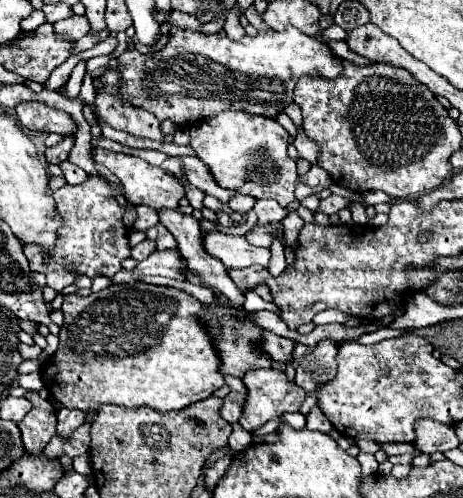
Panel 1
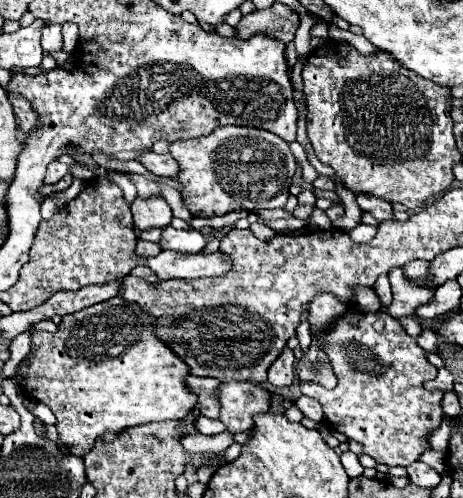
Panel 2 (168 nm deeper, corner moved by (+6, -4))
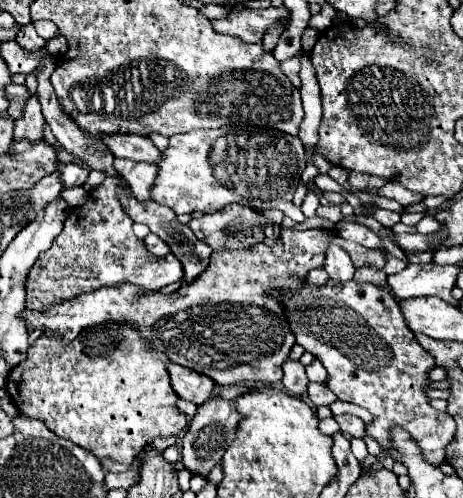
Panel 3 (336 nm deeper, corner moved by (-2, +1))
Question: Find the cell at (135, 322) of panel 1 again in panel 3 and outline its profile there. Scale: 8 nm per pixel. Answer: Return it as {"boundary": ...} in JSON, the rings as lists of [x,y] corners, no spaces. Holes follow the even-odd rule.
{"boundary":[[[104,323],[82,329],[68,345],[64,345],[58,335],[38,337],[36,343],[28,347],[26,359],[10,371],[6,389],[22,415],[42,419],[50,431],[90,449],[98,459],[112,457],[130,465],[150,441],[176,435],[188,425],[186,415],[176,407],[180,397],[172,389],[168,363],[168,355],[156,351],[140,331],[134,331],[132,323]]]}

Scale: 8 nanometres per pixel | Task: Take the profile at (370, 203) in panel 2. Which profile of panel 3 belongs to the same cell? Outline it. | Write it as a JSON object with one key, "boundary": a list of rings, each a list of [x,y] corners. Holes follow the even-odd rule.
{"boundary":[[[425,215],[414,227],[418,233],[431,234],[437,232],[441,225],[433,216]]]}

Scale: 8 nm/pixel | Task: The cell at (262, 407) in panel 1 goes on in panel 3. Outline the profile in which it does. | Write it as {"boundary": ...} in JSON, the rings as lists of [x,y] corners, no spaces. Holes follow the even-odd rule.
{"boundary":[[[214,395],[212,399],[204,401],[198,407],[198,413],[192,417],[192,425],[182,437],[182,463],[188,471],[194,471],[196,475],[206,475],[210,469],[222,459],[224,451],[234,441],[234,435],[238,431],[238,425],[242,421],[242,415],[236,411],[234,399],[224,399],[220,395]]]}

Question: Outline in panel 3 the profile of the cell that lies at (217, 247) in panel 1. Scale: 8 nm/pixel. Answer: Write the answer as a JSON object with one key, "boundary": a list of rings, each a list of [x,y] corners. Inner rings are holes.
{"boundary":[[[106,177],[104,183],[88,193],[88,201],[82,207],[70,211],[62,233],[54,239],[52,247],[36,259],[28,273],[28,309],[44,311],[48,305],[74,299],[100,287],[136,283],[142,291],[160,291],[168,283],[182,281],[184,265],[176,255],[156,257],[146,249],[144,241],[134,235],[130,227],[134,221],[128,219],[130,215],[120,203],[120,195],[124,193],[128,193],[128,187],[122,185],[122,179]]]}

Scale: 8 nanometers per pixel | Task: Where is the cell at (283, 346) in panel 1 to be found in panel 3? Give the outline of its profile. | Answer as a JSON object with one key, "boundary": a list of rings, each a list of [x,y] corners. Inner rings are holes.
{"boundary":[[[286,359],[284,365],[282,365],[282,371],[284,371],[284,387],[294,393],[294,395],[304,395],[306,393],[306,385],[308,385],[308,379],[306,379],[306,373],[304,373],[304,365],[300,361],[292,361],[292,359]]]}

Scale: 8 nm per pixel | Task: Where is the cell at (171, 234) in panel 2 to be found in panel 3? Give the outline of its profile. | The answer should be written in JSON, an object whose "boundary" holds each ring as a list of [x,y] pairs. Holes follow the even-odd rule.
{"boundary":[[[230,203],[216,215],[192,219],[188,227],[212,249],[244,249],[264,239],[264,223],[266,219],[256,211]]]}

